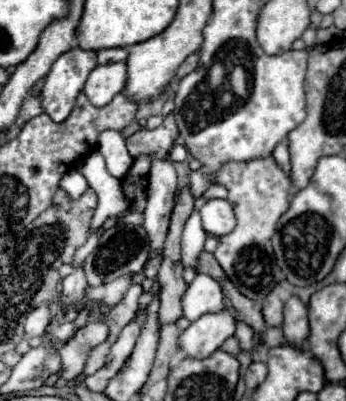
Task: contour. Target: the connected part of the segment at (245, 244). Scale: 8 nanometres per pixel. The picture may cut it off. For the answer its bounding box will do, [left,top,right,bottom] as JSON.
[213,154,293,300]

